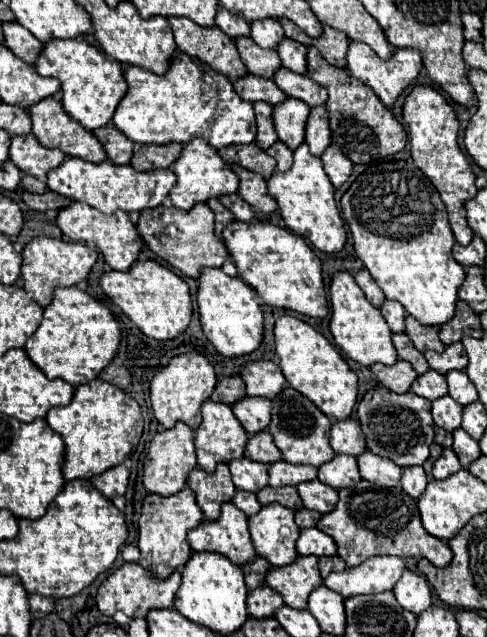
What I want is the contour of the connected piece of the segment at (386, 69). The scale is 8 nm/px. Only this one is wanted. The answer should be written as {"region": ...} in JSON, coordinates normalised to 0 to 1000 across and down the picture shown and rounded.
{"region":[[[719,64],[715,83],[710,83],[715,115],[723,115],[723,121],[735,121],[747,133],[764,137],[793,168],[805,168],[813,152],[858,121],[862,105],[867,105],[867,93],[862,93],[862,83],[850,77],[813,77],[801,93],[780,93],[756,71]]]}

